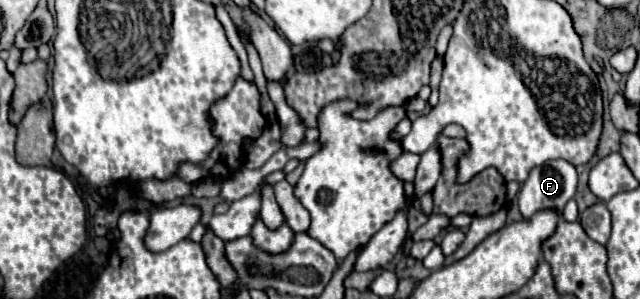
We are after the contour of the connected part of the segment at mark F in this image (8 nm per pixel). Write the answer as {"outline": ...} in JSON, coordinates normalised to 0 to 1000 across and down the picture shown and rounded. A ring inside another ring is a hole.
{"outline":[[[859,535],[834,562],[809,649],[809,689],[819,736],[844,702],[878,709],[881,682],[897,662],[903,622],[900,562],[884,535]]]}

